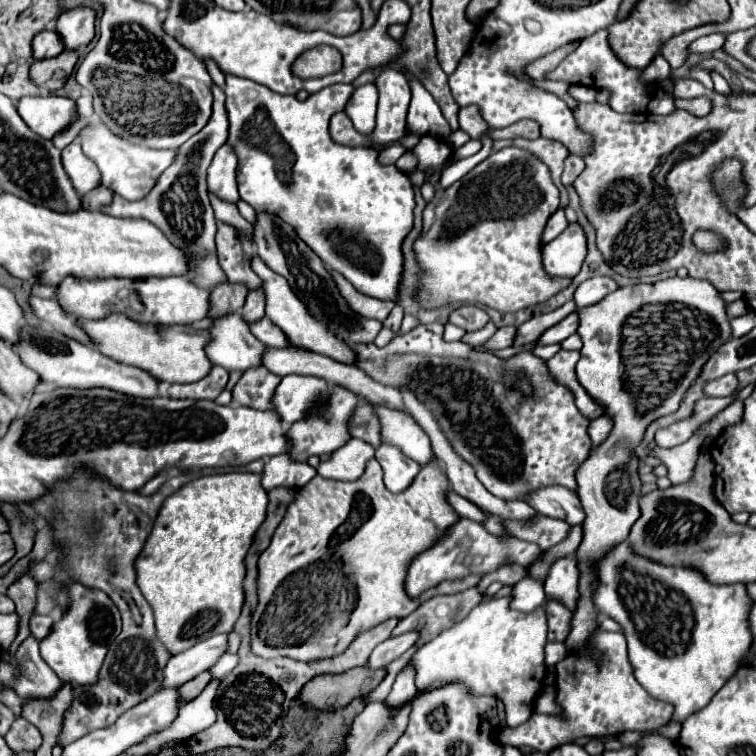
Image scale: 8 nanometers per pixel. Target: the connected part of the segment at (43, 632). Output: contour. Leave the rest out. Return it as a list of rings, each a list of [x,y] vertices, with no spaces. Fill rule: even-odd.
[[[36,614],[36,616],[32,616],[32,620],[30,620],[30,630],[32,630],[32,636],[34,636],[36,640],[46,638],[48,632],[50,632],[50,626],[54,626],[52,616],[40,616],[40,614]]]

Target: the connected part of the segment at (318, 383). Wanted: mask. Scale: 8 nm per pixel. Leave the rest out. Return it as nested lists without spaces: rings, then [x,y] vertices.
[[[290,374],[280,380],[274,392],[274,408],[282,416],[284,424],[292,424],[304,416],[312,406],[318,406],[318,400],[326,400],[328,384],[316,376],[298,376]]]

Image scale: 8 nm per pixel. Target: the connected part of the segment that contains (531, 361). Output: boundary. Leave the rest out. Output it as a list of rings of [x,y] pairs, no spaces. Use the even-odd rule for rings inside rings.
[[[432,322],[422,324],[404,336],[396,336],[384,348],[378,348],[376,344],[354,344],[352,348],[358,356],[356,366],[384,386],[406,386],[412,390],[436,416],[456,454],[476,470],[478,480],[494,496],[520,500],[526,492],[552,484],[562,484],[570,490],[576,490],[574,472],[586,460],[592,446],[586,432],[590,420],[578,412],[574,406],[574,396],[564,386],[550,380],[552,376],[548,374],[546,362],[532,356],[532,352],[522,352],[508,360],[488,352],[474,352],[462,342],[444,342],[442,334],[444,326]],[[520,368],[534,386],[532,396],[522,396],[512,388],[514,372]]]

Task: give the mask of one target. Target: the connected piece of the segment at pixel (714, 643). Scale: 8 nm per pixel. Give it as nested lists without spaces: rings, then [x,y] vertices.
[[[624,540],[622,544],[614,546],[610,552],[606,552],[602,556],[602,560],[596,562],[596,588],[594,588],[594,606],[600,614],[606,614],[610,618],[614,618],[622,630],[624,630],[624,636],[628,640],[628,656],[630,656],[630,662],[634,666],[634,674],[638,678],[638,682],[648,690],[650,696],[662,700],[662,702],[670,702],[676,712],[674,712],[674,720],[686,720],[690,714],[698,712],[700,708],[704,708],[712,696],[736,674],[738,666],[740,666],[740,660],[744,658],[744,654],[748,652],[750,644],[752,644],[752,632],[750,632],[750,626],[748,626],[748,614],[750,614],[750,608],[752,608],[752,600],[746,592],[746,584],[722,584],[722,586],[714,586],[710,584],[704,574],[696,568],[690,568],[690,566],[666,566],[666,564],[658,564],[654,560],[646,560],[644,556],[638,556],[632,548],[630,548],[630,542]]]

